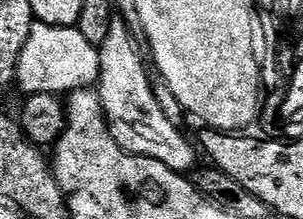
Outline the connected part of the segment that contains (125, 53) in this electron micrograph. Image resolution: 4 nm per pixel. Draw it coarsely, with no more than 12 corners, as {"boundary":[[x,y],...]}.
{"boundary":[[133,33],[100,44],[96,84],[124,150],[193,172]]}

